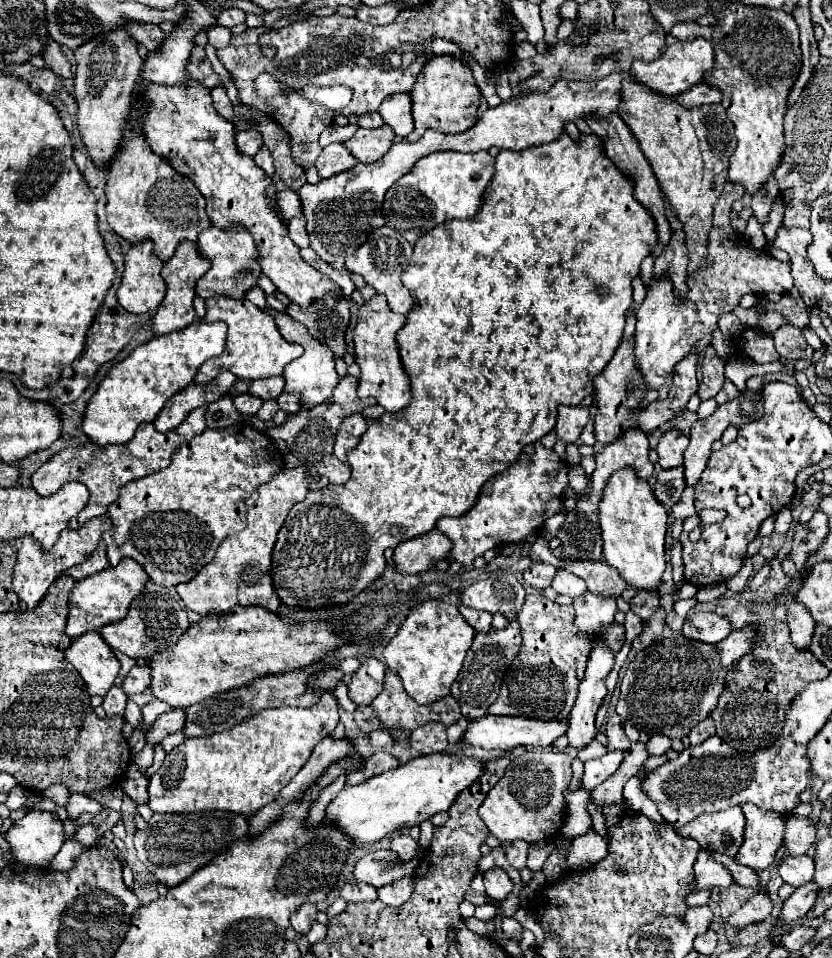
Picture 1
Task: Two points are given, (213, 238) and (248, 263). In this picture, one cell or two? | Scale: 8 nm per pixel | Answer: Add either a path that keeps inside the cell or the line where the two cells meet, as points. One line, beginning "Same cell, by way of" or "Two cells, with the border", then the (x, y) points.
Same cell, by way of (228, 248)

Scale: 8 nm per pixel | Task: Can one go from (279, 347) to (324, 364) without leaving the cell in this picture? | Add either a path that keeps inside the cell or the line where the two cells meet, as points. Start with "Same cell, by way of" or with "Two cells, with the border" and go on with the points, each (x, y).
Two cells, with the border (275, 320), (278, 331), (280, 331), (284, 339), (299, 343), (304, 348), (304, 354), (299, 359), (288, 363), (288, 366), (284, 369), (283, 376)

